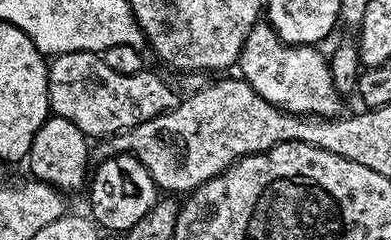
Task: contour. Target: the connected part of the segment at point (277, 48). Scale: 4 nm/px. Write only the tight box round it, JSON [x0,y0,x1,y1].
[237,22,341,118]

